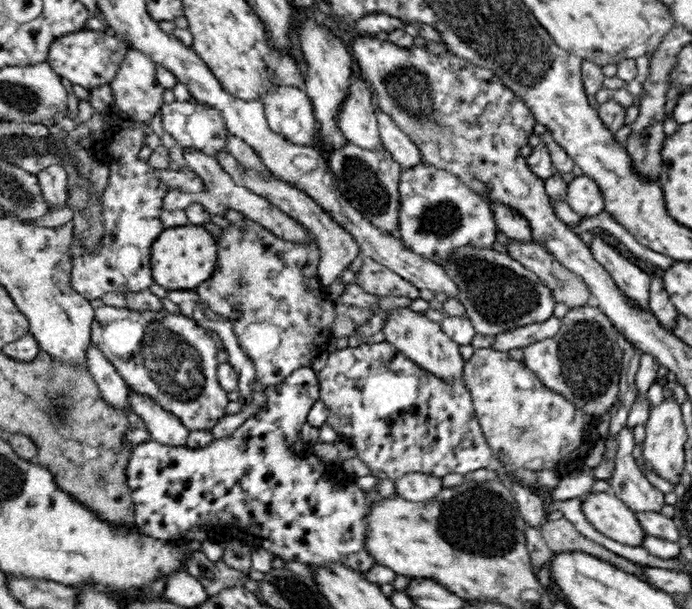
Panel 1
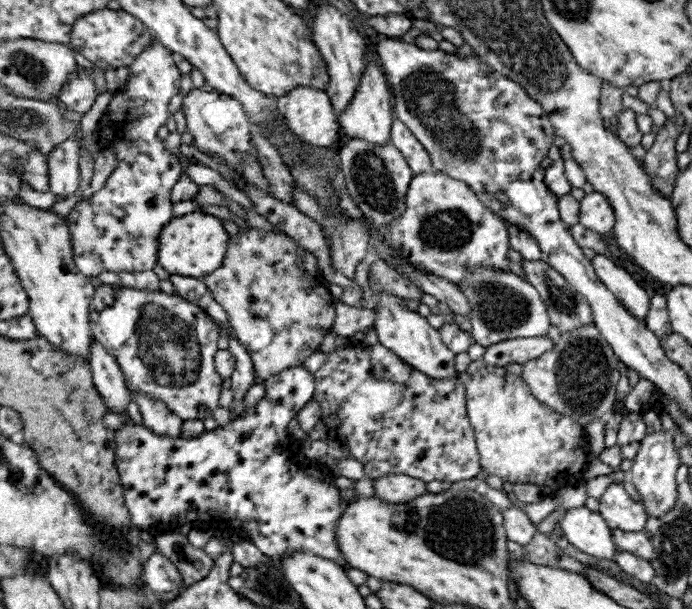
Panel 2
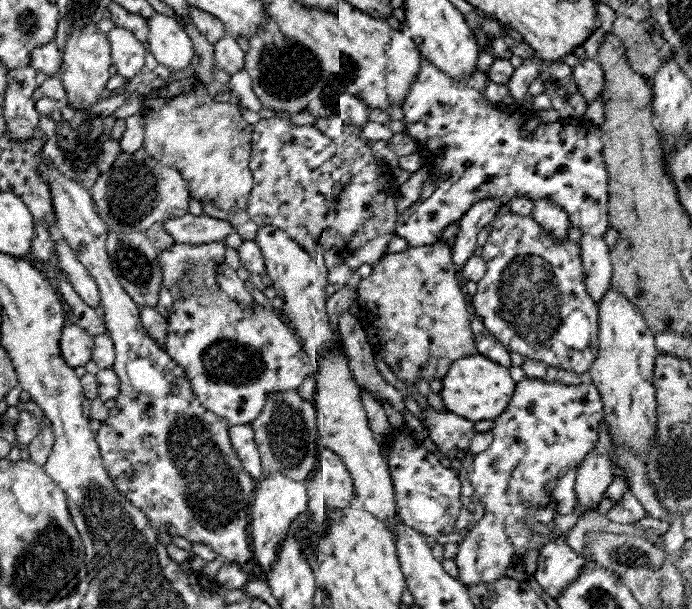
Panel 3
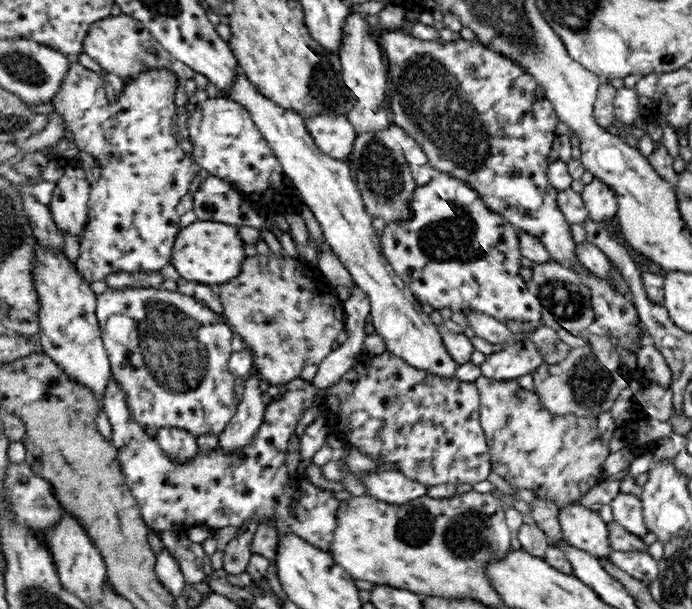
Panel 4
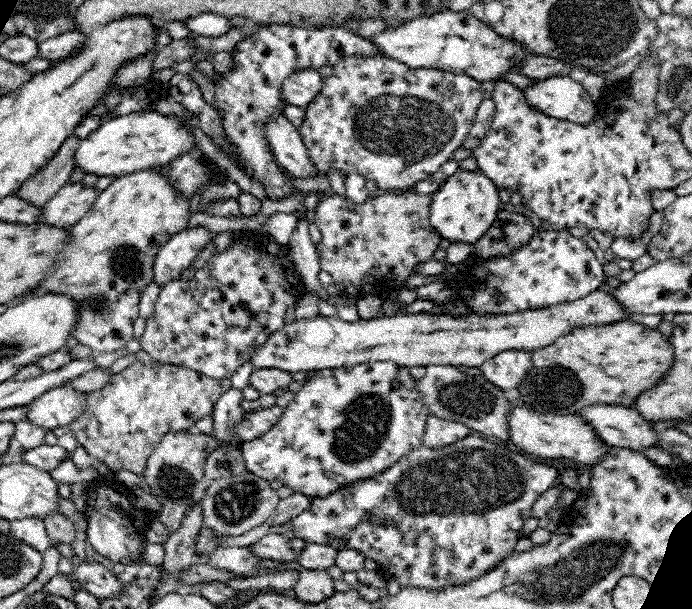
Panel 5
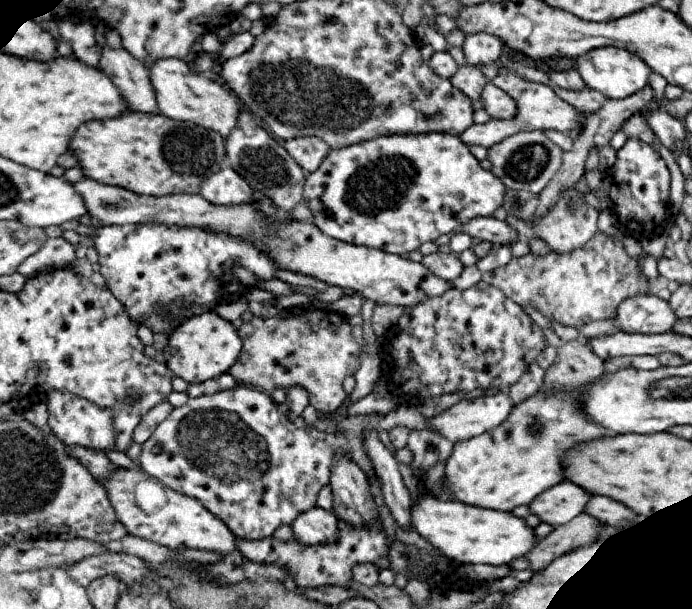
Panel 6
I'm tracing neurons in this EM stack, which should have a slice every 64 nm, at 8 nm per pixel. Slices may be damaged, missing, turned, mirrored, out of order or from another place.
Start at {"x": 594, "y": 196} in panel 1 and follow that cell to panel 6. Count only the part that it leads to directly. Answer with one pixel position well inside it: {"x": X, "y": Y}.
{"x": 481, "y": 49}

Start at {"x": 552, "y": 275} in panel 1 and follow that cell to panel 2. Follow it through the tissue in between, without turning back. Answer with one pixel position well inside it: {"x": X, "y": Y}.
{"x": 568, "y": 308}

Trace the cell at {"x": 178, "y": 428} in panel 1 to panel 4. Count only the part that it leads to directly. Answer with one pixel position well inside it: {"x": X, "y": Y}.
{"x": 181, "y": 445}

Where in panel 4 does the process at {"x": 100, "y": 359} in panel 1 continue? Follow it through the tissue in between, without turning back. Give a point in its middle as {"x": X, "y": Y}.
{"x": 217, "y": 489}

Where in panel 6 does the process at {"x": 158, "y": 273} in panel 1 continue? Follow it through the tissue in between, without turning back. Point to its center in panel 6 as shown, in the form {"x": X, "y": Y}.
{"x": 204, "y": 346}

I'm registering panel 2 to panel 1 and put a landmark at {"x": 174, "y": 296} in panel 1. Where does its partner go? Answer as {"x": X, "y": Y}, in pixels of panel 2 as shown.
{"x": 175, "y": 283}

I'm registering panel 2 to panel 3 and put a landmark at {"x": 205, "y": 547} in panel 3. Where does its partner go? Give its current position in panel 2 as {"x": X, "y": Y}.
{"x": 428, "y": 46}

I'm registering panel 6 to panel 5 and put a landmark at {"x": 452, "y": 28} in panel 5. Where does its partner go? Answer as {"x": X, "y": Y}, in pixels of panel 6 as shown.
{"x": 144, "y": 521}

